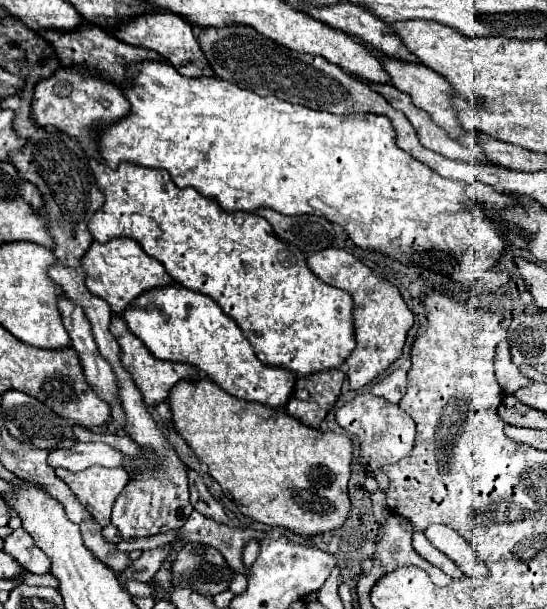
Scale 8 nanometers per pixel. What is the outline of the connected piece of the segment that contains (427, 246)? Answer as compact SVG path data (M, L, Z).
M144 62L142 66L134 66L134 70L130 70L130 74L134 74L134 82L130 82L130 86L122 86L122 92L126 94L126 100L130 102L130 114L126 118L122 118L122 122L114 122L114 126L106 126L106 130L102 130L102 134L98 134L96 142L98 142L98 150L104 158L104 162L110 168L118 168L120 162L130 162L136 166L144 166L144 168L164 168L170 172L170 178L174 184L178 184L180 188L192 186L196 188L202 196L206 198L216 198L216 202L228 210L228 212L236 212L236 210L244 210L244 212L252 212L256 208L272 208L278 210L282 214L316 214L316 216L324 216L330 222L340 224L352 238L352 242L364 250L378 250L388 254L390 258L396 258L402 264L414 264L414 266L422 266L440 274L450 276L454 282L462 282L466 288L472 288L474 292L482 294L482 292L494 292L500 286L506 286L510 280L508 272L500 272L494 268L498 256L504 252L506 246L506 236L504 232L514 232L518 236L526 236L520 230L516 230L514 226L502 226L500 222L494 222L486 216L484 210L470 210L464 202L468 198L478 198L484 208L492 208L492 210L502 210L510 204L514 204L514 200L502 192L496 192L490 186L484 184L464 184L464 182L456 182L456 180L448 180L442 178L440 174L432 172L426 164L414 160L408 152L400 150L396 146L396 134L394 128L390 124L390 120L386 116L376 116L376 114L352 114L352 116L334 116L330 112L318 112L318 110L310 110L306 106L300 104L290 104L284 102L276 96L258 96L256 92L250 90L242 90L236 84L230 84L226 80L218 80L216 76L210 78L186 78L182 74L178 74L178 70L174 70L174 66L170 66L168 62Z

